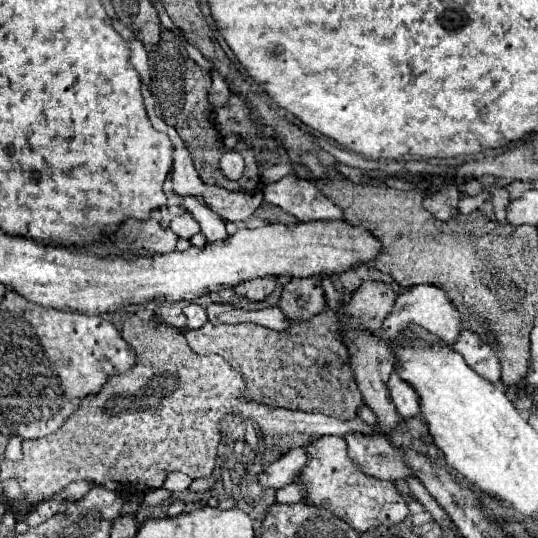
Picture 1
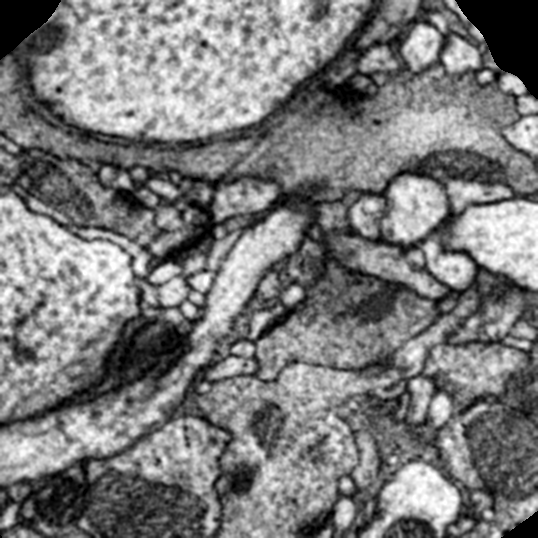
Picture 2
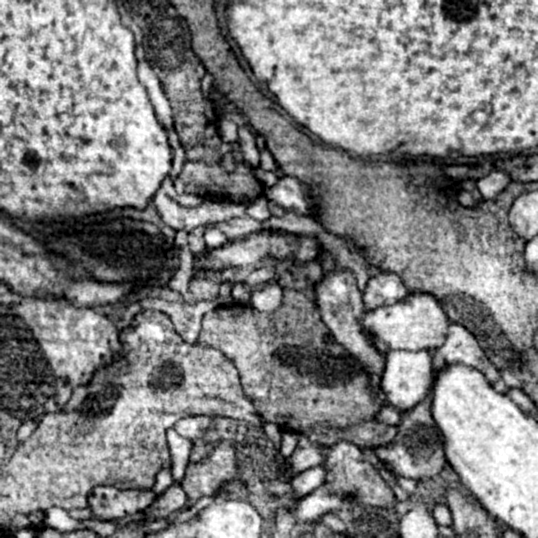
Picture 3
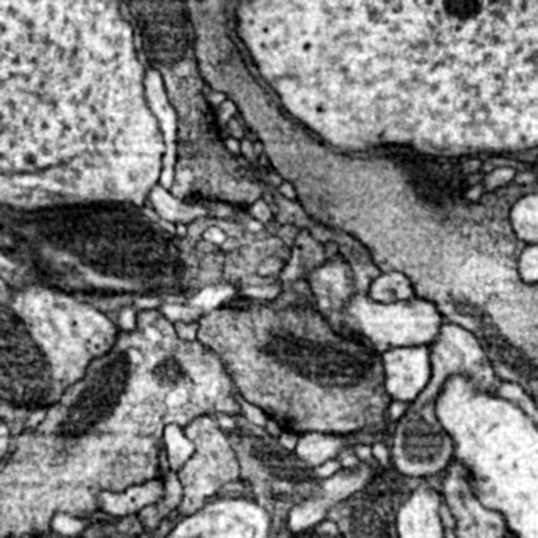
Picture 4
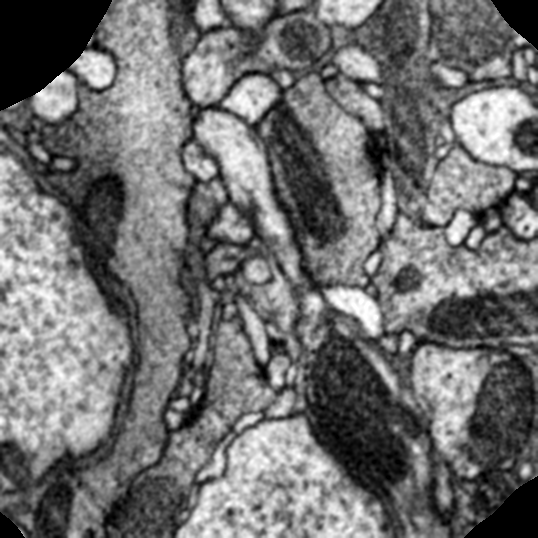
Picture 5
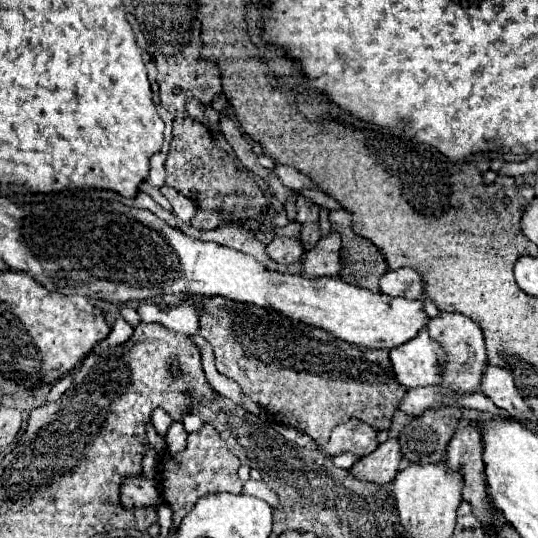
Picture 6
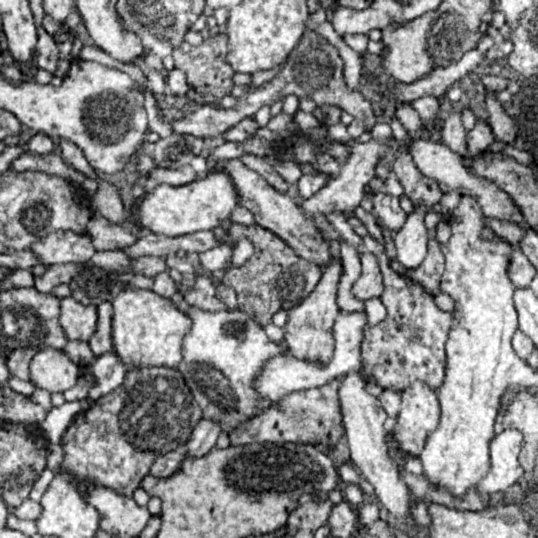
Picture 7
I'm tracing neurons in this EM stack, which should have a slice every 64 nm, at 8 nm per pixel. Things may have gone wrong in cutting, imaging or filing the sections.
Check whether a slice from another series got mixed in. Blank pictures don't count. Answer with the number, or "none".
7

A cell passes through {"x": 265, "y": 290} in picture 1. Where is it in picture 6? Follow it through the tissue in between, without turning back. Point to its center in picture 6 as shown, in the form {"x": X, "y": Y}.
{"x": 286, "y": 251}

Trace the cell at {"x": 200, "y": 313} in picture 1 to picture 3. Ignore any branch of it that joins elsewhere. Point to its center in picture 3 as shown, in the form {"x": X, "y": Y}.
{"x": 180, "y": 282}

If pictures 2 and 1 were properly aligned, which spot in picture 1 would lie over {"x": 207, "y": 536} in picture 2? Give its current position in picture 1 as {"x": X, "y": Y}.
{"x": 42, "y": 423}

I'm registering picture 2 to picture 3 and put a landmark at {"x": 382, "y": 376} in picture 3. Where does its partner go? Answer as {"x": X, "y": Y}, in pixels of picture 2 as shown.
{"x": 425, "y": 271}

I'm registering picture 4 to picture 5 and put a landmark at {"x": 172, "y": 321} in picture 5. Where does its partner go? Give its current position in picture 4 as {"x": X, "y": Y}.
{"x": 293, "y": 162}

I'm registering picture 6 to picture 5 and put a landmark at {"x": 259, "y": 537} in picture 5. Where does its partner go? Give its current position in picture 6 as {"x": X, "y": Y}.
{"x": 72, "y": 86}

